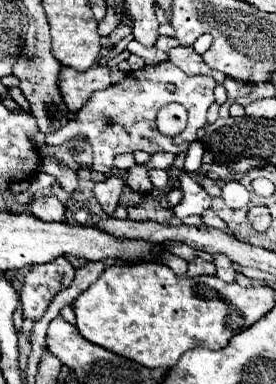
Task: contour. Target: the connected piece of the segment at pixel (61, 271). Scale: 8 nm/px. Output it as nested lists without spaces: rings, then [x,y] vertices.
[[[56,258],[50,264],[38,264],[28,270],[20,290],[20,304],[24,318],[40,320],[48,310],[52,298],[66,288],[74,278],[74,266],[66,258]]]

